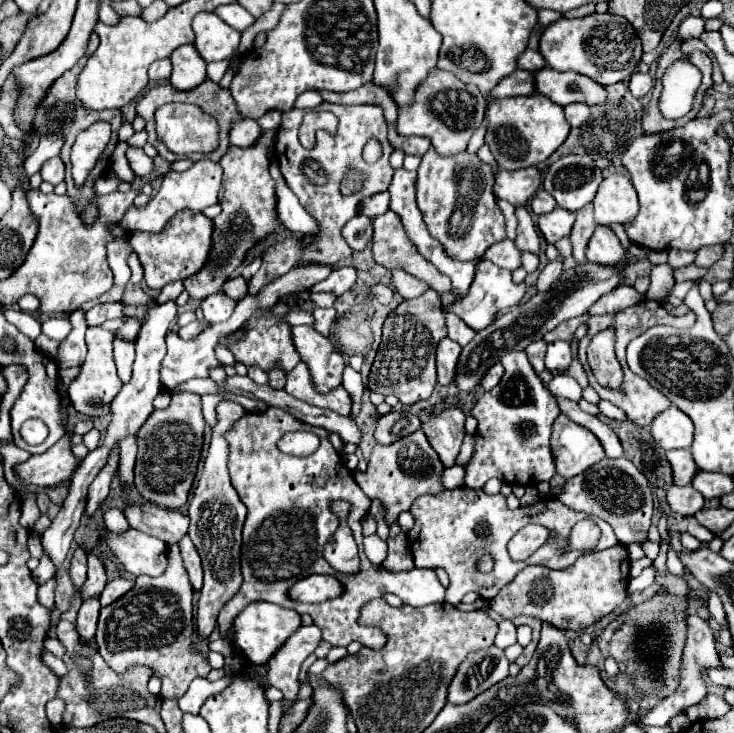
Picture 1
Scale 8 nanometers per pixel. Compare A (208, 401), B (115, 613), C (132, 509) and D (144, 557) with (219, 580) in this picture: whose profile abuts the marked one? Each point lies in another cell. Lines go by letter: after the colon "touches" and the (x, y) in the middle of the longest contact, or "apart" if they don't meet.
A: touches (215, 412)
B: touches (194, 628)
C: touches (189, 521)
D: apart

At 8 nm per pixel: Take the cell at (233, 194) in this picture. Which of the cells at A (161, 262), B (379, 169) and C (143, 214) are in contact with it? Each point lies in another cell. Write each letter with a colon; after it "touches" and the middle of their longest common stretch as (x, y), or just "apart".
A: touches (207, 253)
B: touches (275, 137)
C: touches (221, 181)

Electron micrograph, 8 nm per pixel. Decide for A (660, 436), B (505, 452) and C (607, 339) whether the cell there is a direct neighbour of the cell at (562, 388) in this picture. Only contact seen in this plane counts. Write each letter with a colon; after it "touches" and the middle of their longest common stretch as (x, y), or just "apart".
A: apart
B: touches (549, 390)
C: apart

